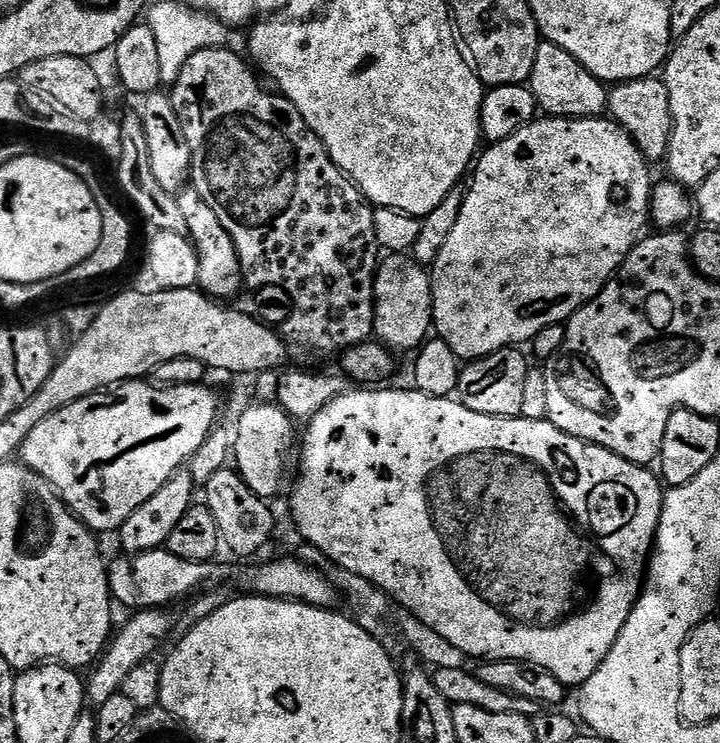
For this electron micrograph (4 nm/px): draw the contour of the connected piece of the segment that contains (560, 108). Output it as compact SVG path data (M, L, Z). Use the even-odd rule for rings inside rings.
M541 42L538 46L538 55L534 57L534 70L526 83L534 94L537 109L549 117L561 120L594 120L603 117L608 112L609 89L606 87L605 81L590 74L590 70L586 70L582 66L582 62L578 62L578 58L574 58L574 54L566 54L566 50L562 50L562 46L557 44Z

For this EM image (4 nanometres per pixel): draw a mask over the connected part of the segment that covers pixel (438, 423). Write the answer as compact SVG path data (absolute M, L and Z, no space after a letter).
M380 386L375 390L356 391L360 392L349 390L338 398L334 398L334 402L324 404L313 414L312 419L307 421L305 428L308 429L305 432L303 429L302 439L298 444L300 473L297 474L296 485L292 488L292 520L296 523L297 530L300 531L301 541L305 545L316 547L325 555L326 560L333 565L342 567L344 570L350 570L351 573L366 578L366 581L373 583L376 588L386 593L389 598L402 605L421 624L425 624L430 630L437 632L441 641L447 647L449 644L450 647L457 648L458 651L465 652L468 656L477 656L477 661L480 662L518 660L522 664L533 664L535 668L541 668L550 674L554 674L554 678L558 678L558 682L562 682L566 686L585 684L590 678L590 674L594 674L594 670L598 670L598 666L602 666L602 662L606 658L606 654L610 654L614 642L618 642L618 634L622 634L622 626L626 626L626 618L630 618L630 610L634 610L634 606L640 597L640 590L644 586L644 574L648 571L648 558L652 554L653 544L656 543L656 531L658 530L658 522L664 505L665 489L662 487L661 477L651 467L626 462L626 458L618 458L618 454L614 454L602 446L579 440L562 430L558 430L548 419L526 420L510 416L487 416L462 406L459 399L456 398L431 396L418 391L411 392L410 390L396 389L393 386Z

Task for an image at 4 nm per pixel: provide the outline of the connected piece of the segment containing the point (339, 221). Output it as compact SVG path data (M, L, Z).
M225 46L198 50L198 54L194 54L190 62L182 66L182 74L178 74L175 84L170 88L174 114L178 114L182 130L186 130L186 142L190 142L192 151L191 187L196 188L198 194L202 196L202 201L214 210L218 221L222 222L226 233L233 239L240 259L240 275L243 276L243 283L252 290L266 286L282 286L290 294L290 298L294 298L296 309L292 317L282 325L283 339L291 347L293 344L300 352L317 352L320 356L332 356L335 352L343 354L356 344L365 343L373 335L376 326L376 270L382 249L376 245L374 238L373 205L369 204L360 193L360 189L333 162L318 134L310 130L310 126L304 121L302 114L298 114L296 107L283 94L277 94L275 91L267 92L260 85L261 77L254 71L253 65L243 55L240 57L230 49L231 47Z

